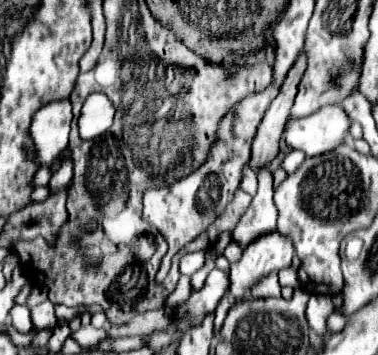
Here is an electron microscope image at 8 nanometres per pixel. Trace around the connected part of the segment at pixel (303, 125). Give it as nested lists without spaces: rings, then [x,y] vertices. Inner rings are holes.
[[[338,105],[322,107],[320,111],[290,121],[284,131],[284,139],[292,149],[304,151],[308,157],[316,157],[336,149],[346,141],[350,119]]]

